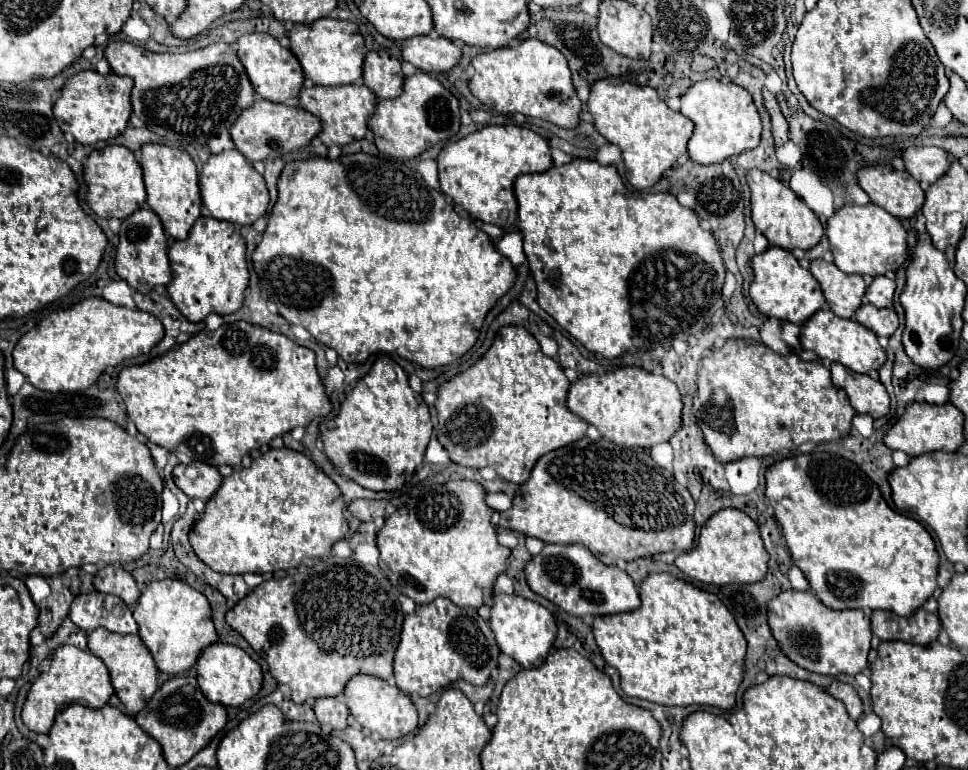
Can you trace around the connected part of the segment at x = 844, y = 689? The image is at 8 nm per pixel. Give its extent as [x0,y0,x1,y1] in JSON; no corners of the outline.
[828,681,864,721]

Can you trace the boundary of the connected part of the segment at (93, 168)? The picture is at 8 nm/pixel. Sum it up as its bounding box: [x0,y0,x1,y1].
[84,145,146,219]

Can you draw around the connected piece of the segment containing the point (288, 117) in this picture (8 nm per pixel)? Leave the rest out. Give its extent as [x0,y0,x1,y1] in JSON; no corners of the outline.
[230,99,322,161]

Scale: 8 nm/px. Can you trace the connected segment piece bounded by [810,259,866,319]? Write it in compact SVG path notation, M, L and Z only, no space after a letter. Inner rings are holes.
M816 259L810 263L810 271L820 283L824 297L830 309L838 317L852 317L862 305L862 297L866 293L866 283L862 275L842 273L834 263L826 263L824 259Z

